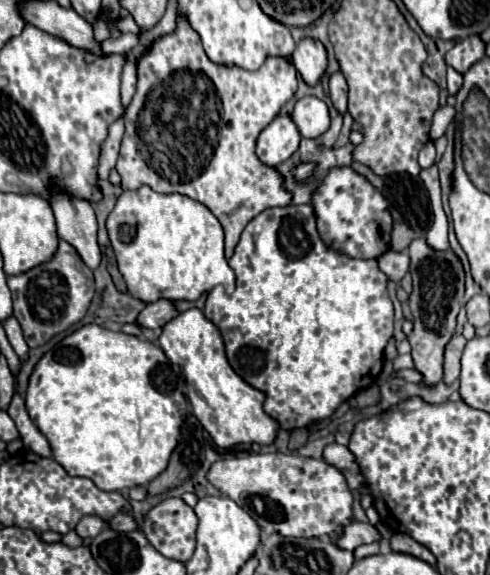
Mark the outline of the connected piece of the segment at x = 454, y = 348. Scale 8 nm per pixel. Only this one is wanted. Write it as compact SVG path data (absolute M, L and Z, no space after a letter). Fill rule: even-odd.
M454 335L444 353L444 381L450 385L460 377L460 357L466 347L464 335Z

